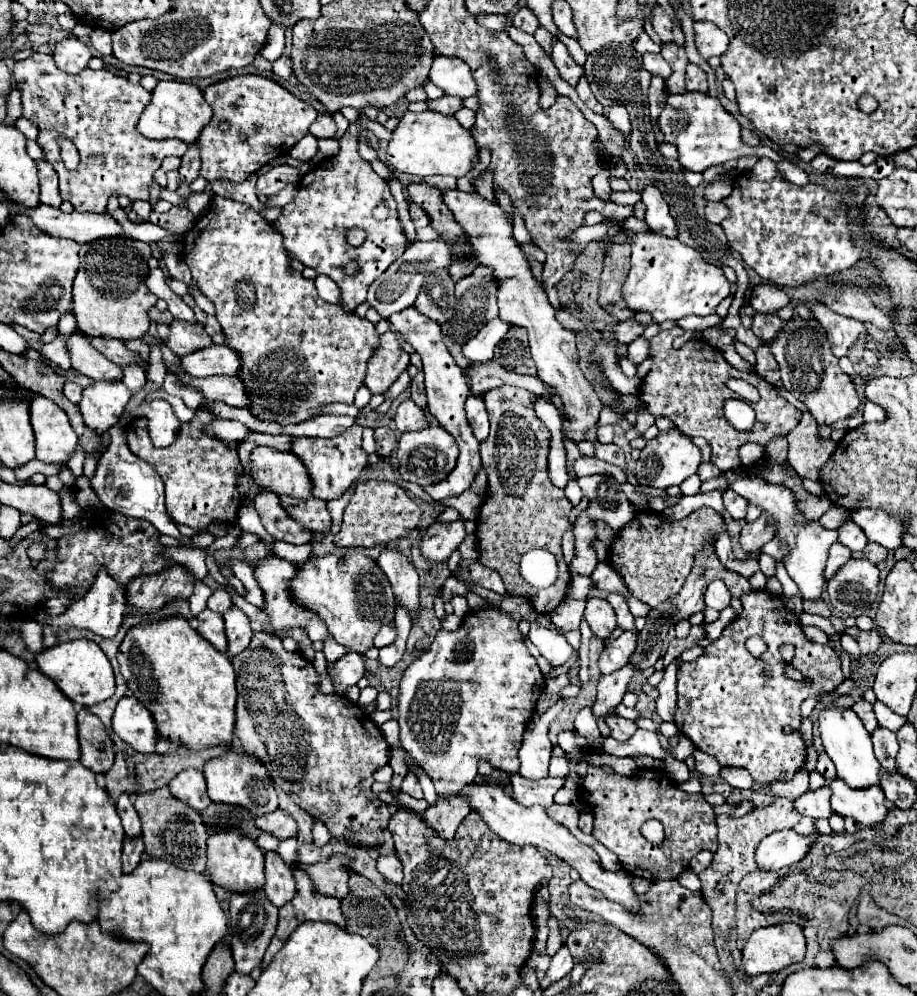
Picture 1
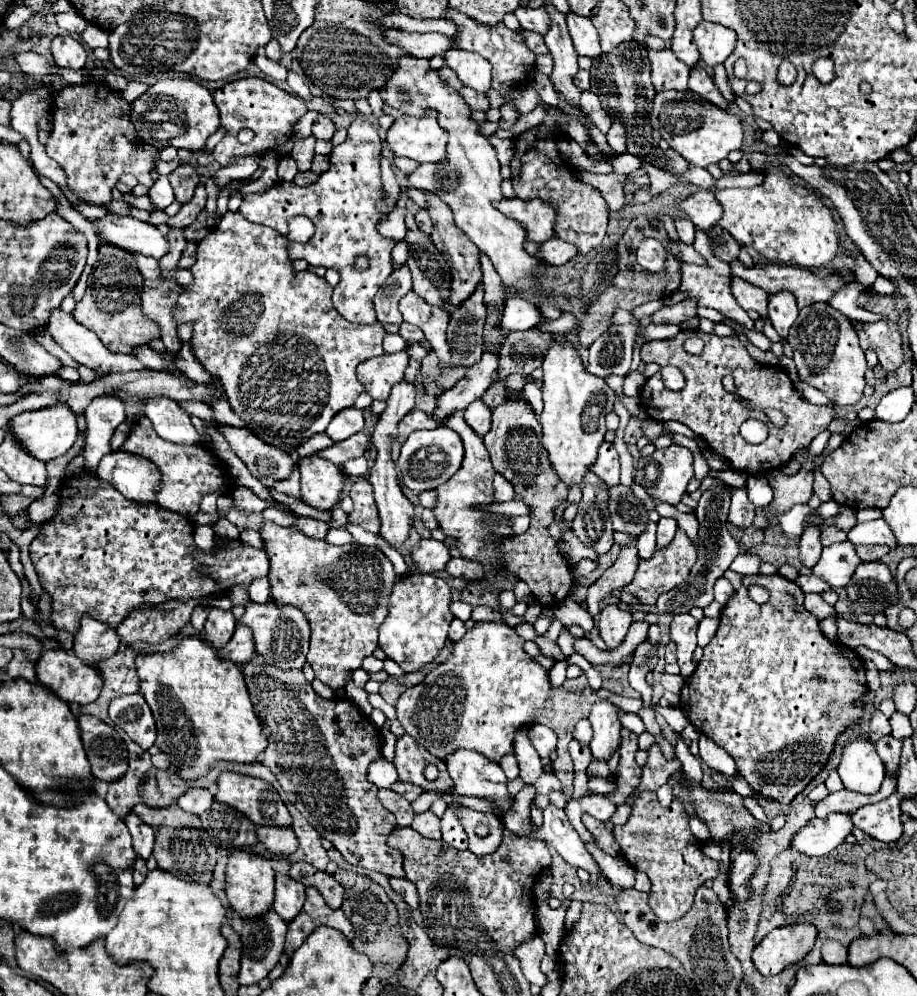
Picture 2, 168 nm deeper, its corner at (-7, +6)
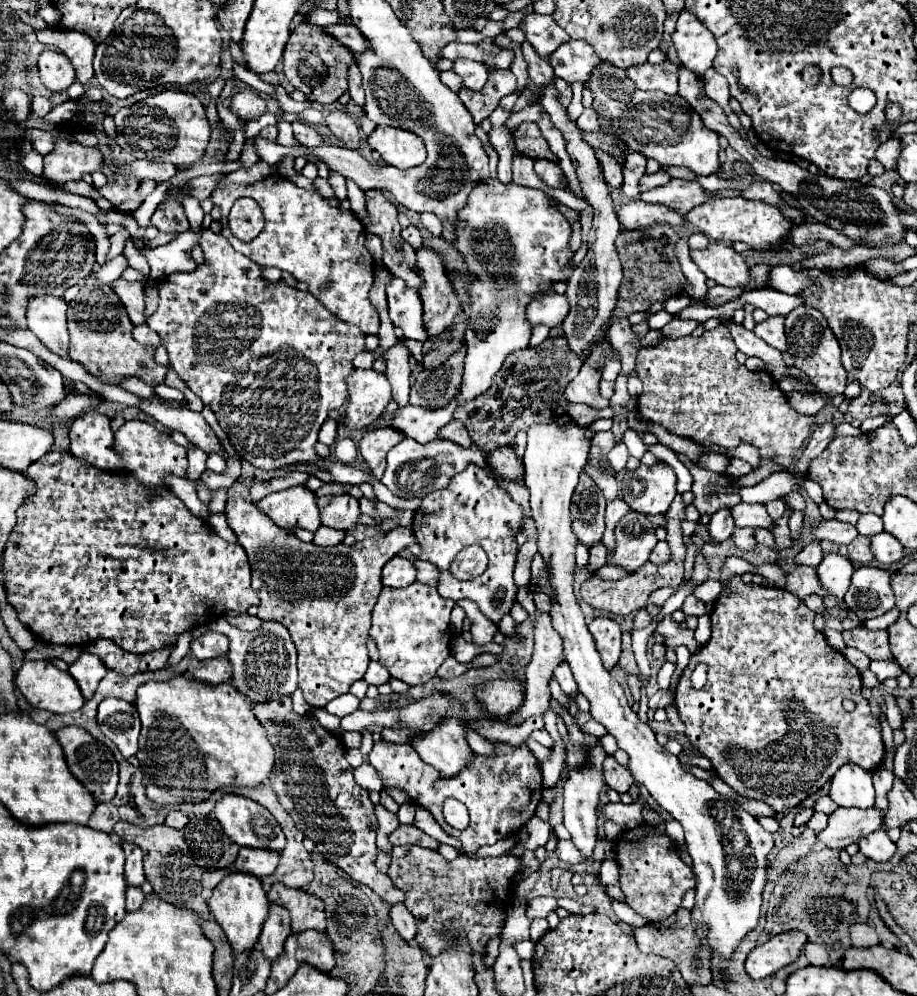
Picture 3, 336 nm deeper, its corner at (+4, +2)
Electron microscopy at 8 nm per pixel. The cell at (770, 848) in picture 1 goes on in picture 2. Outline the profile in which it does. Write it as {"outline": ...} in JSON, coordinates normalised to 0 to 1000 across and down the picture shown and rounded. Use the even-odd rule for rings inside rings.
{"outline":[[[906,816],[900,822],[887,822],[871,834],[863,846],[878,858],[902,858],[930,836],[930,824],[924,816]]]}

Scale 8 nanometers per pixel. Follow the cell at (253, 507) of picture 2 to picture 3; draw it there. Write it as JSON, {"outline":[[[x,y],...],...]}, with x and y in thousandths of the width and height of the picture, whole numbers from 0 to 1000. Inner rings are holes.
{"outline":[[[325,487],[312,493],[297,495],[279,505],[303,529],[318,535],[321,529],[345,533],[349,525],[349,511],[342,493],[334,487]]]}

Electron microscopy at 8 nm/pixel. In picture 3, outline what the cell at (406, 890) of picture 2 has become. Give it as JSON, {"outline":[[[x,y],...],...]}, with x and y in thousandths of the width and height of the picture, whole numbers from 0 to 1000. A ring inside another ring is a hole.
{"outline":[[[441,907],[425,909],[425,921],[427,921],[432,935],[443,945],[451,945],[451,923],[449,923],[449,917],[443,913],[443,909]]]}

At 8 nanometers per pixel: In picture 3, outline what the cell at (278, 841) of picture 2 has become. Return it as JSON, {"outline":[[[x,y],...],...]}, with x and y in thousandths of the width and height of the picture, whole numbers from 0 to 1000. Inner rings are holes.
{"outline":[[[264,850],[260,856],[260,862],[255,864],[255,870],[257,874],[288,881],[299,877],[303,864],[305,864],[305,856],[301,854],[279,854],[275,850]]]}

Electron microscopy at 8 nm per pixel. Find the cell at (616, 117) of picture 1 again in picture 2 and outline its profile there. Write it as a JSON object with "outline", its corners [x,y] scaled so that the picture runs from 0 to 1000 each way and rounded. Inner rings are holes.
{"outline":[[[668,123],[666,130],[662,132],[662,144],[666,148],[666,156],[682,154],[682,142],[684,142],[682,126],[679,123]]]}

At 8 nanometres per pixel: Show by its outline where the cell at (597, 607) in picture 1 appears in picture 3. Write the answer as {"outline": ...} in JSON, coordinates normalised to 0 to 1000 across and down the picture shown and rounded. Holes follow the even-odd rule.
{"outline":[[[650,619],[641,628],[641,634],[646,636],[646,640],[650,644],[650,652],[656,660],[659,670],[667,672],[676,660],[676,640],[678,640],[676,628],[663,619]]]}

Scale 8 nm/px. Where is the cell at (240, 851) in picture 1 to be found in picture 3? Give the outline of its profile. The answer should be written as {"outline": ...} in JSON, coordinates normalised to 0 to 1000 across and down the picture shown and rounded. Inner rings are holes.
{"outline":[[[255,874],[249,881],[244,881],[231,895],[231,901],[227,905],[229,915],[236,923],[236,927],[244,933],[253,953],[257,957],[264,957],[275,951],[275,947],[281,945],[281,939],[286,935],[286,927],[292,921],[292,901],[284,889],[284,883],[277,879],[266,879],[264,874]]]}

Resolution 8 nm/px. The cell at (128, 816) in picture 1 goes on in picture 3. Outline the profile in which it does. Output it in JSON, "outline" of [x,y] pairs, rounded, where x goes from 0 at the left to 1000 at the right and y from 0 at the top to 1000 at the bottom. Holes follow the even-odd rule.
{"outline":[[[133,844],[133,852],[137,856],[137,874],[135,874],[137,887],[140,889],[155,889],[157,887],[157,872],[155,872],[155,854],[153,854],[153,850],[148,850],[140,844]]]}

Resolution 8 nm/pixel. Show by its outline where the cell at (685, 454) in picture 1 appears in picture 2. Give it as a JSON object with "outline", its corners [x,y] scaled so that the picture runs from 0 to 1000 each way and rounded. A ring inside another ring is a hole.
{"outline":[[[732,447],[714,453],[695,465],[692,485],[719,505],[738,507],[756,481],[756,455],[749,449]]]}

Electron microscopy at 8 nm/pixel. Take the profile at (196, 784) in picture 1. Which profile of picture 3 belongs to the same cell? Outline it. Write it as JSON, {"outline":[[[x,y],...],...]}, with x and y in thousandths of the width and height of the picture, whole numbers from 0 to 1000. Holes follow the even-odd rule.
{"outline":[[[185,814],[183,820],[181,820],[181,826],[185,830],[192,830],[192,832],[198,832],[203,826],[205,826],[205,818],[198,816],[198,814]]]}

